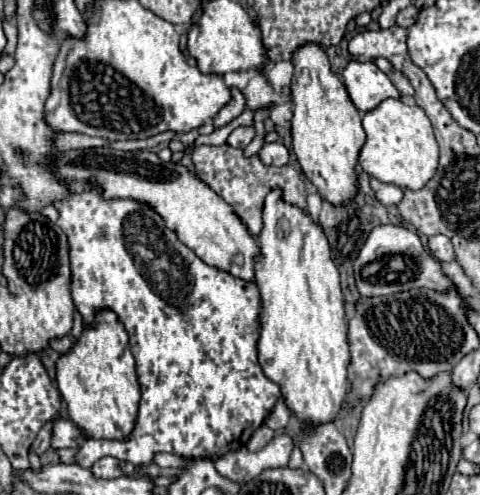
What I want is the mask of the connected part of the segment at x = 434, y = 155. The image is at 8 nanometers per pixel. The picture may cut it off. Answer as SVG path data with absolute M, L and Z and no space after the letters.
M385 99L379 107L363 115L367 141L359 153L359 165L371 177L399 185L401 189L421 189L437 169L439 147L433 135L431 121L417 105L407 105L401 99Z

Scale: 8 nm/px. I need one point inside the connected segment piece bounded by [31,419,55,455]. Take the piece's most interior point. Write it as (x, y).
(43, 442)

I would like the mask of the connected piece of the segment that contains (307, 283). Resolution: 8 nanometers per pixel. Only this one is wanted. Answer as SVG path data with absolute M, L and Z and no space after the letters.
M273 189L265 197L263 229L257 237L259 255L255 263L255 283L259 287L261 311L259 311L259 363L263 373L281 387L287 407L305 425L319 425L335 421L347 395L349 379L349 345L347 345L347 321L343 311L343 293L339 287L339 271L331 259L331 247L327 243L323 227L311 219L311 215L287 203L279 189Z

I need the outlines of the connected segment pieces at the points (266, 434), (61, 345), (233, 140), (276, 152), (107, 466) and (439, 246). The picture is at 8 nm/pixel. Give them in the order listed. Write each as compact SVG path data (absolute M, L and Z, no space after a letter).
M263 425L263 427L259 427L259 431L255 431L255 435L251 435L251 439L249 439L249 443L247 443L247 449L249 449L249 451L259 451L259 449L263 449L271 439L273 439L273 429L269 429L267 425Z
M71 335L64 336L61 339L54 339L50 342L50 347L59 353L67 353L73 346L74 340Z
M237 127L237 129L227 137L227 145L245 149L253 137L255 137L255 129L253 129L253 127Z
M263 143L263 147L257 151L261 163L265 165L287 165L289 163L289 151L281 143Z
M101 457L91 467L91 471L95 473L95 477L103 477L103 479L115 479L115 477L123 475L123 471L119 467L119 459L115 459L115 457Z
M433 235L433 237L429 237L427 247L431 249L433 257L439 259L439 261L453 261L455 259L453 245L451 245L451 241L445 235Z

